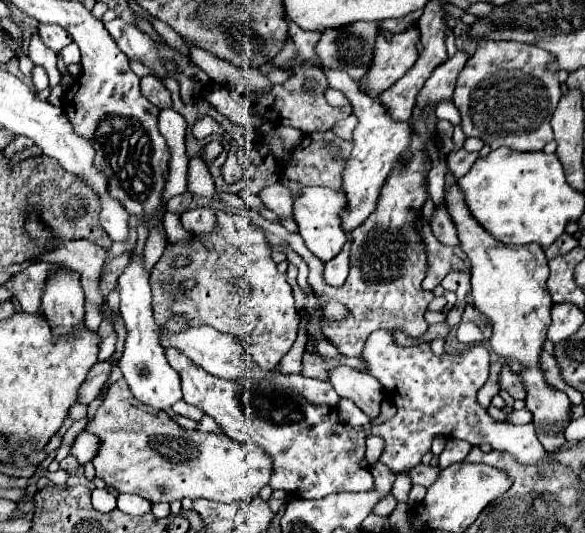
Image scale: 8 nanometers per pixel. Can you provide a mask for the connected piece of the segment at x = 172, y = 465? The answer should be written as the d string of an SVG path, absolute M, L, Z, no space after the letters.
M119 380L109 388L107 398L99 406L87 430L99 436L101 440L101 448L93 460L97 478L103 478L115 494L123 494L123 492L137 494L149 500L151 504L157 504L157 502L171 504L173 500L183 500L183 498L191 498L191 500L207 498L223 504L231 504L239 500L249 502L259 494L259 490L265 484L269 484L269 478L273 474L273 460L257 444L253 442L239 444L235 440L229 440L225 434L203 434L197 430L185 430L177 426L165 412L141 404L129 392L129 386L125 384L125 380Z

